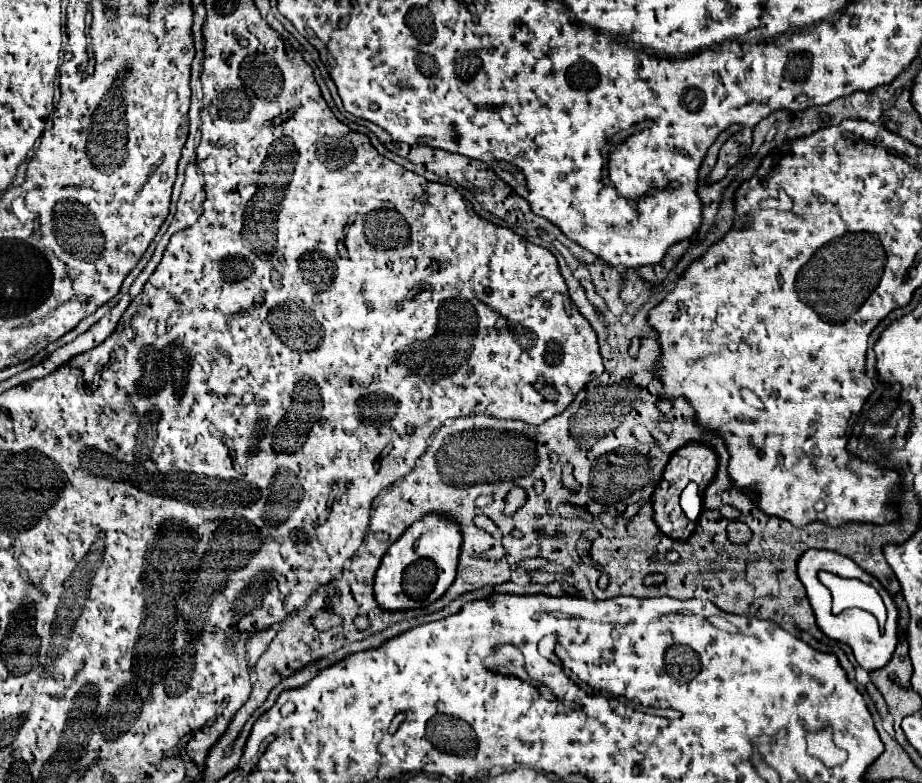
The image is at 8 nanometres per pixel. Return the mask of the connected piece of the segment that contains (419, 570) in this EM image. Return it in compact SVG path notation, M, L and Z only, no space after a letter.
M424 516L412 524L384 554L374 578L374 598L382 610L414 610L436 602L454 582L460 556L460 528L446 516Z

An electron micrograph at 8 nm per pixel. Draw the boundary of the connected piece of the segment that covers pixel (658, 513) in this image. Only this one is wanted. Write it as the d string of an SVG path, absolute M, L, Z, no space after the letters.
M686 444L684 448L676 450L668 462L668 468L662 474L662 482L656 486L652 494L652 508L654 508L654 522L658 524L658 530L666 534L672 540L688 540L694 532L694 522L686 518L684 512L680 512L680 494L686 488L688 482L696 482L700 494L710 484L712 476L716 476L718 460L714 450L710 450L706 444Z

